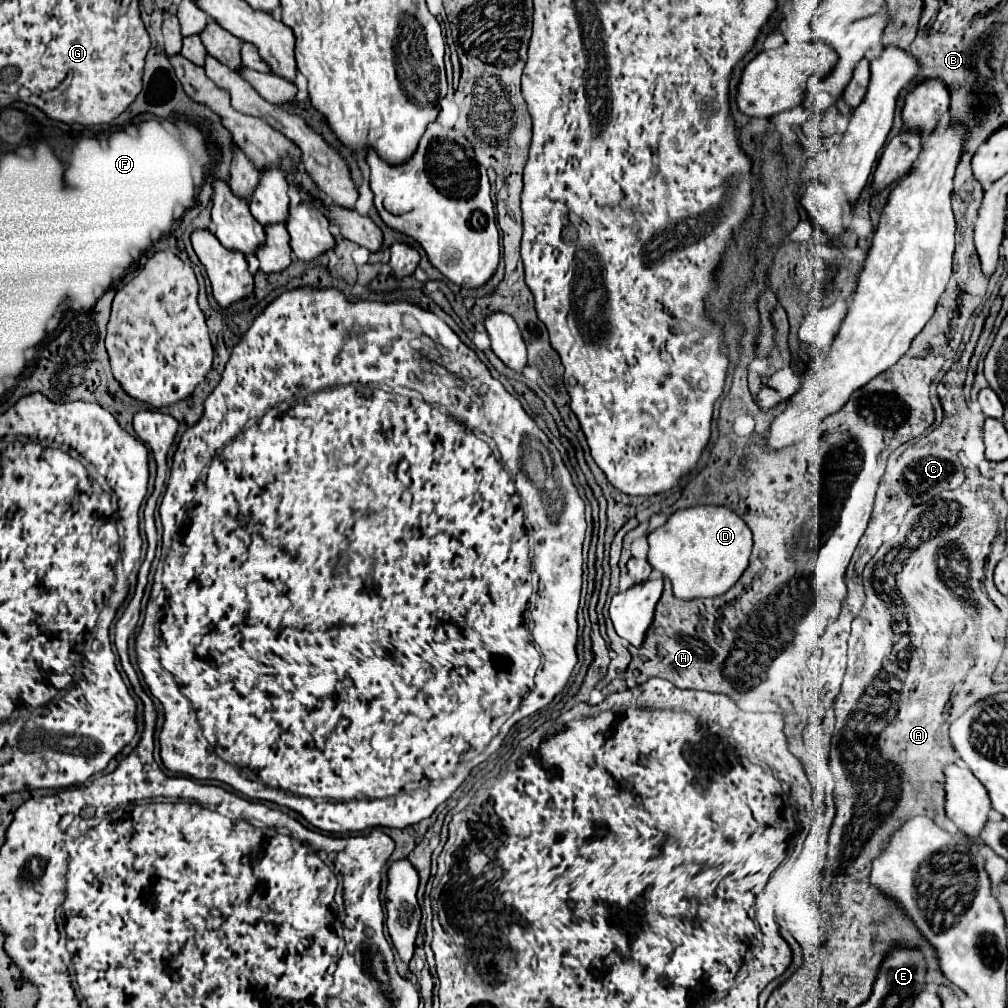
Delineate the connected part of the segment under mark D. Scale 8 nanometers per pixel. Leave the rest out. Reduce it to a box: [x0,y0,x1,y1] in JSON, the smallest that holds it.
[649,506,753,600]

